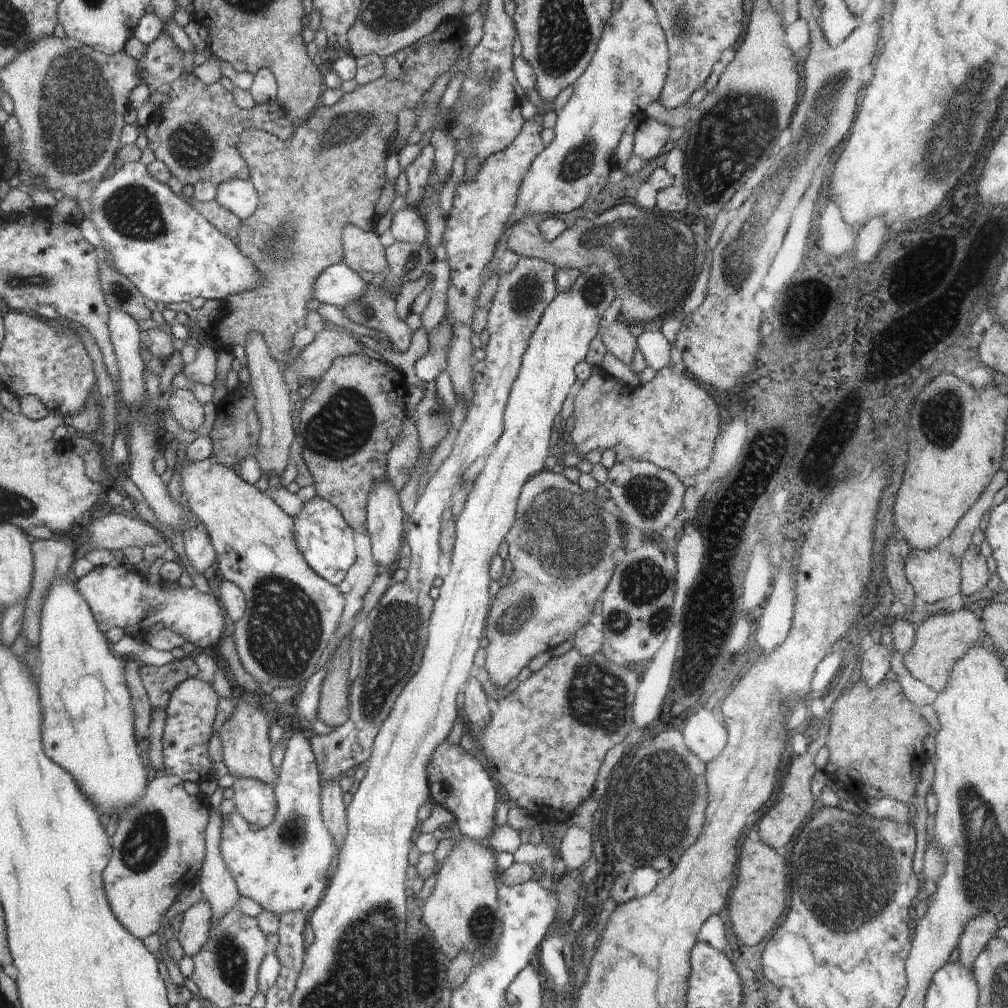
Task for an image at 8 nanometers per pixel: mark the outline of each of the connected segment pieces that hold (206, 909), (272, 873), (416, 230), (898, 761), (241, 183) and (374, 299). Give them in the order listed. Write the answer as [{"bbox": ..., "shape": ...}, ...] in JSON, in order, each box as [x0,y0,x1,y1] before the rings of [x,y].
[{"bbox":[177,897,214,956],"shape":[[[204,897],[183,914],[177,941],[188,956],[198,954],[206,944],[210,926],[214,923],[212,916],[211,906]]]},{"bbox":[220,732,338,916],"shape":[[[295,732],[288,741],[287,749],[281,766],[277,770],[277,782],[274,784],[277,813],[268,828],[254,832],[242,815],[234,812],[223,817],[221,826],[220,852],[232,878],[236,881],[241,896],[252,898],[262,906],[264,911],[270,911],[277,916],[287,912],[302,911],[307,915],[318,906],[325,895],[329,881],[327,872],[333,856],[338,853],[337,845],[330,836],[321,813],[321,782],[308,733]]]},{"bbox":[389,206,428,244],"shape":[[[410,206],[394,212],[389,230],[396,241],[426,244],[428,237],[426,220]]]},{"bbox":[823,679,929,806],"shape":[[[864,679],[855,680],[832,706],[826,742],[829,759],[823,771],[849,777],[862,794],[865,790],[870,797],[892,798],[913,806],[920,768],[928,760],[922,744],[929,728],[920,707],[903,695],[898,681],[884,679],[870,688]]]},{"bbox":[215,178,259,221],"shape":[[[234,178],[217,186],[215,201],[243,221],[254,214],[259,196],[249,180]]]},{"bbox":[342,287,413,352],"shape":[[[378,287],[368,289],[358,300],[347,304],[342,310],[352,322],[363,324],[368,328],[374,328],[378,332],[384,332],[388,339],[400,352],[406,352],[410,348],[410,340],[413,332],[410,330],[406,322],[399,320],[396,315],[395,298],[387,295],[386,291]]]}]

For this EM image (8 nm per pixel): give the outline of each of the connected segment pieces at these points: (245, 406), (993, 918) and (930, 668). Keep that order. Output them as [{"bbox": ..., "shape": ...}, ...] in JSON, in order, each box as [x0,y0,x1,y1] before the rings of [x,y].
[{"bbox":[209,382,261,468],"shape":[[[240,382],[237,390],[227,393],[224,400],[216,409],[217,417],[214,421],[209,437],[213,442],[210,460],[219,465],[234,468],[247,456],[257,451],[257,442],[261,431],[261,424],[255,409],[255,396],[251,383]]]},{"bbox":[957,911,999,970],"shape":[[[986,911],[972,917],[971,922],[965,924],[957,944],[958,960],[965,967],[973,970],[978,953],[982,952],[986,943],[996,936],[999,917],[995,913]]]},{"bbox":[903,608,987,693],"shape":[[[964,608],[954,613],[930,614],[927,619],[915,627],[915,643],[903,656],[903,663],[916,680],[923,682],[937,693],[946,688],[954,663],[965,655],[967,648],[976,641],[987,642],[987,634],[984,631],[982,620]]]}]

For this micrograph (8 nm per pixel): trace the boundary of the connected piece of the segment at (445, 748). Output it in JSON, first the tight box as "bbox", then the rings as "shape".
{"bbox":[426,740,496,842],"shape":[[[446,740],[432,752],[426,774],[431,800],[451,811],[456,818],[458,832],[476,841],[486,842],[496,826],[496,788],[482,763],[459,743],[450,744]]]}

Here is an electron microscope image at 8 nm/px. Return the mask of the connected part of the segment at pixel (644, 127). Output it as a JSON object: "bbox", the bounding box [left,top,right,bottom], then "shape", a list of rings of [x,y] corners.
{"bbox":[632,118,670,161],"shape":[[[644,118],[632,129],[633,154],[643,161],[652,161],[661,154],[662,147],[666,144],[670,127]]]}

